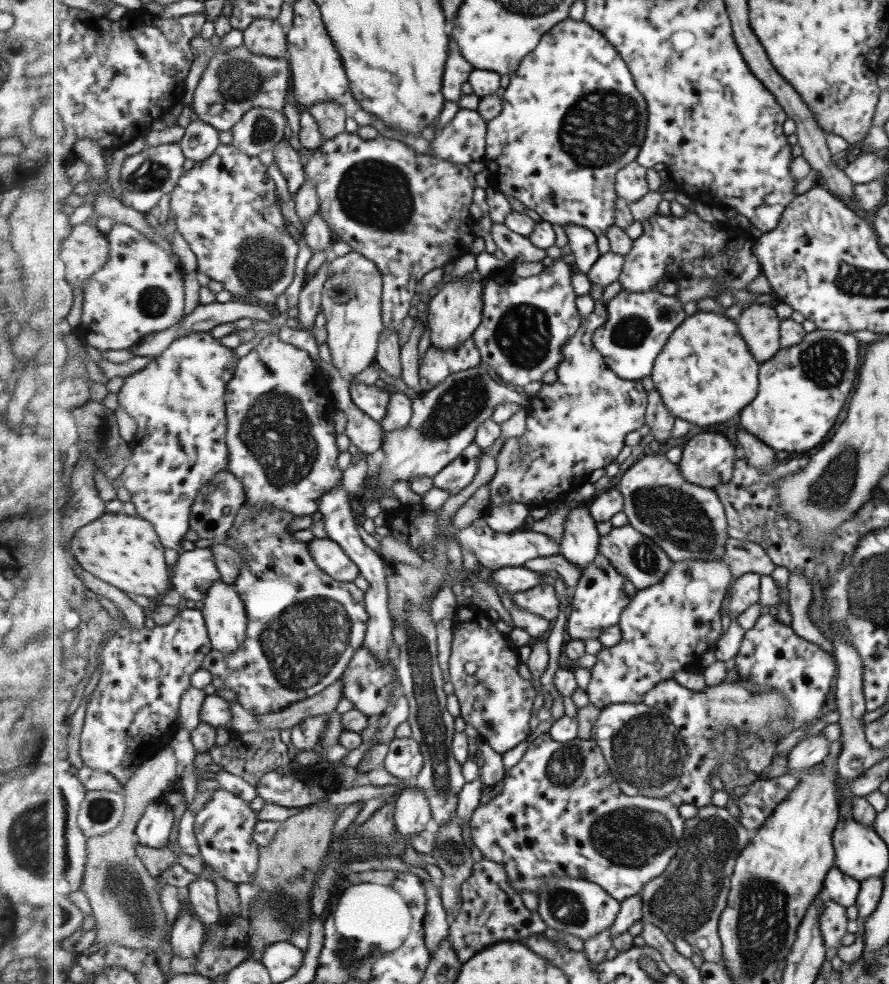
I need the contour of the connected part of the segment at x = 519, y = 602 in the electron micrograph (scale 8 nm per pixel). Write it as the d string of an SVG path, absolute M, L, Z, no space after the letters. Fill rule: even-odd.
M539 585L527 591L511 594L514 604L554 622L559 616L559 598L555 586Z

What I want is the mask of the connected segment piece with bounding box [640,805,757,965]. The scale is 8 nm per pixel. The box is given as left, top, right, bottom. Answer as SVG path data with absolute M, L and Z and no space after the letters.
M707 806L698 810L692 819L686 820L685 838L681 841L681 848L677 856L671 861L670 867L663 875L650 880L643 887L640 895L643 899L644 920L670 932L676 937L683 937L691 943L694 953L701 956L704 962L724 962L722 937L719 934L720 919L729 903L732 887L732 875L736 867L736 860L743 849L746 849L755 838L756 830L751 830L733 817L726 808Z

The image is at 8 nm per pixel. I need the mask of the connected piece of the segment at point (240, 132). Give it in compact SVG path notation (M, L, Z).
M267 108L252 109L232 129L232 144L249 156L273 150L285 136L287 118L283 112Z

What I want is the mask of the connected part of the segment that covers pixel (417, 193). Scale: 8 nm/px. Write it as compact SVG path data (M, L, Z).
M344 131L338 134L335 138L325 141L325 143L308 158L306 162L307 179L315 183L320 202L320 214L330 224L331 230L335 232L341 240L348 243L352 250L374 260L382 272L384 280L384 295L382 298L382 315L384 319L385 329L401 330L403 329L403 320L409 316L411 310L411 300L417 292L417 284L419 280L429 274L435 268L445 269L445 265L452 266L452 264L461 258L471 254L474 248L475 239L479 238L475 233L475 225L477 220L471 216L471 204L473 204L473 196L475 196L475 188L478 186L478 179L475 178L475 172L469 170L469 166L465 164L452 163L443 160L435 155L426 155L417 153L402 141L389 139L387 137L377 136L375 139L363 140L357 133L347 133Z

